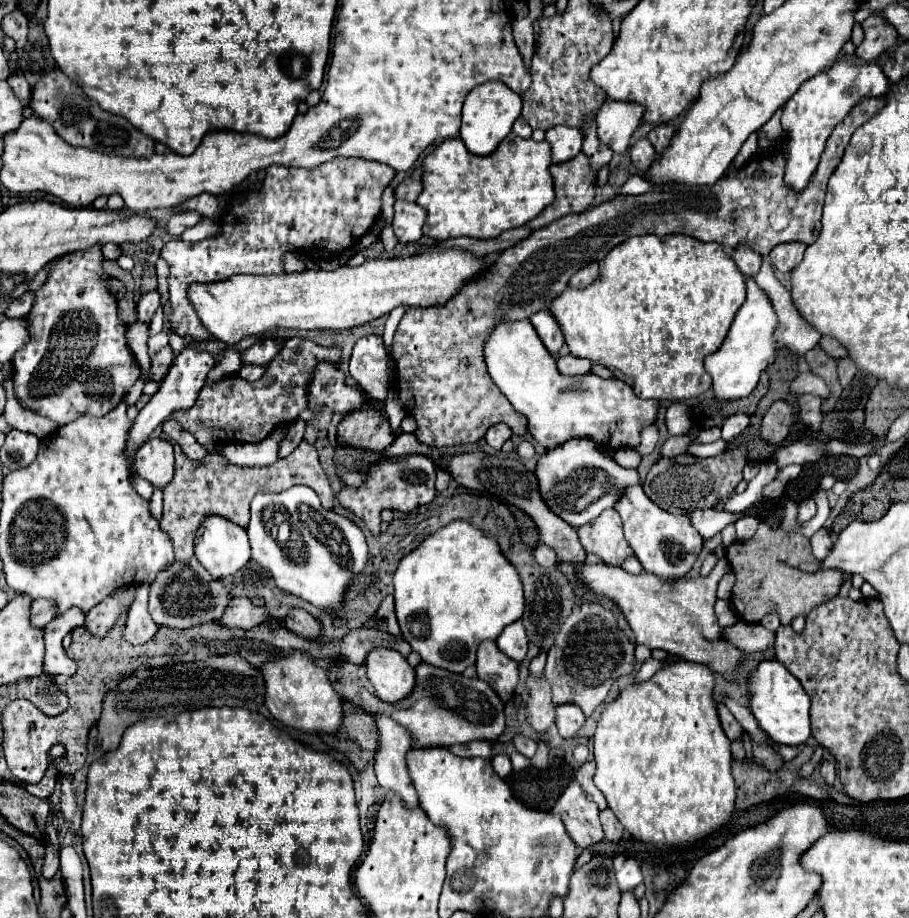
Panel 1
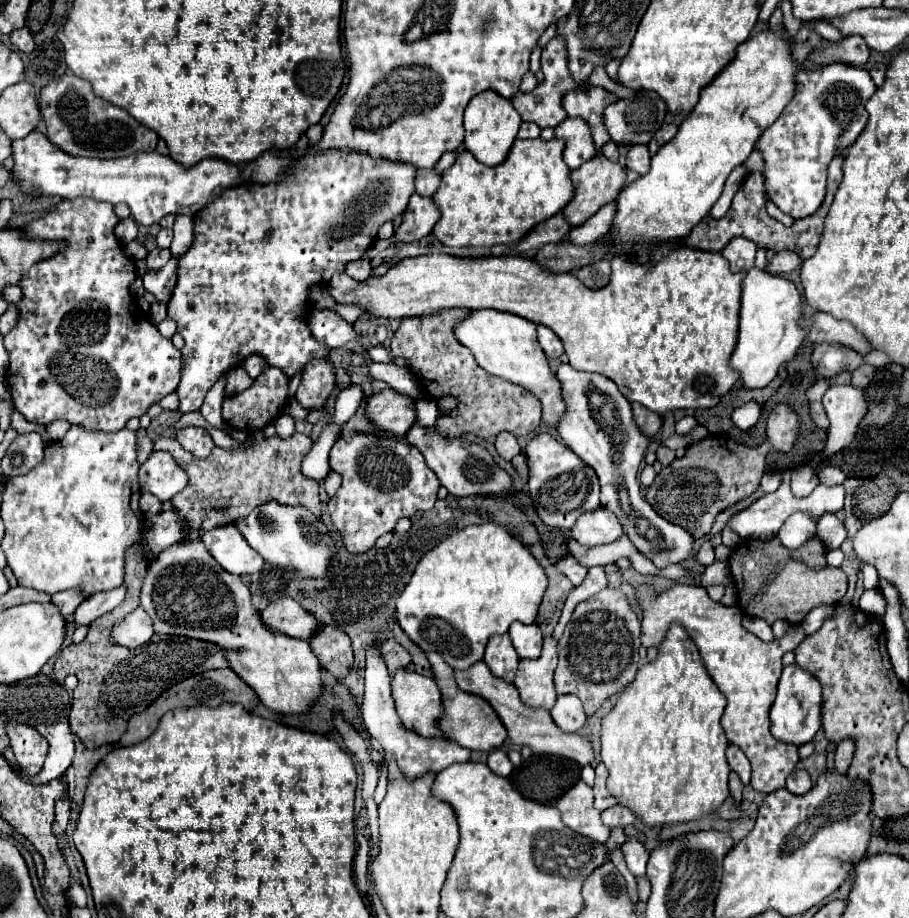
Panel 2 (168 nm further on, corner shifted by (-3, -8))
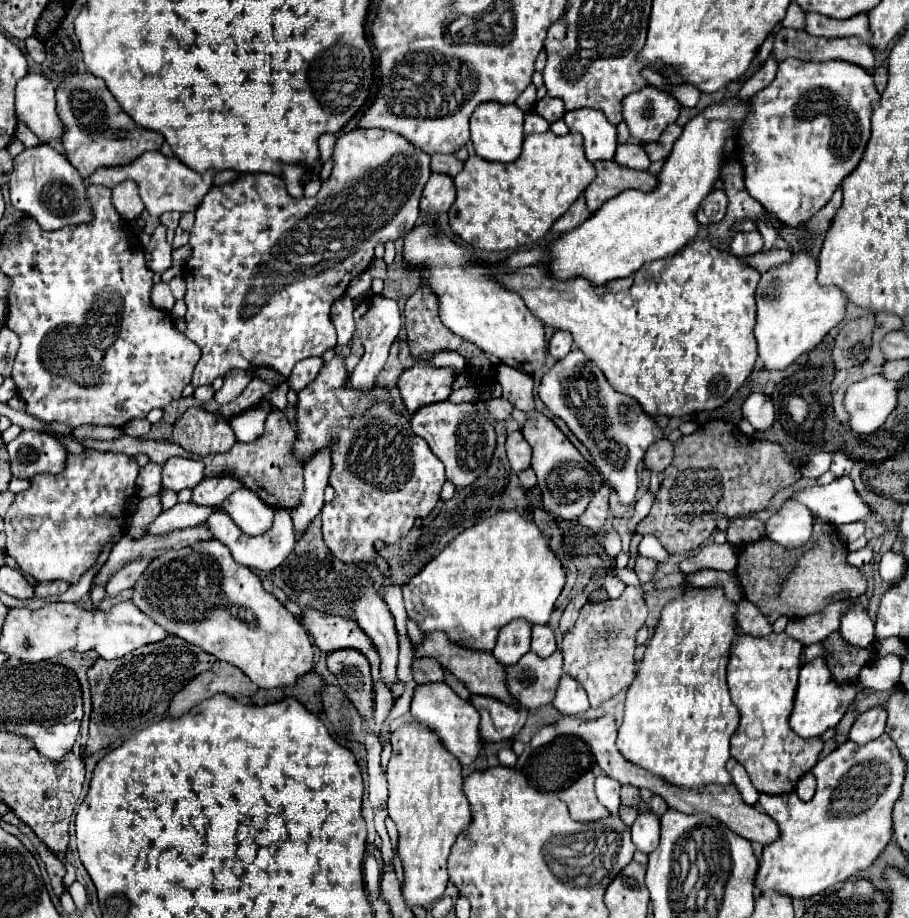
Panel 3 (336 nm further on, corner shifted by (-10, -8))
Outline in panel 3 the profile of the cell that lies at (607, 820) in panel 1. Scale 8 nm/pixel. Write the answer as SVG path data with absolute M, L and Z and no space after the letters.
M623 785L623 787L621 787L621 803L625 803L625 805L639 805L639 803L641 803L639 787Z

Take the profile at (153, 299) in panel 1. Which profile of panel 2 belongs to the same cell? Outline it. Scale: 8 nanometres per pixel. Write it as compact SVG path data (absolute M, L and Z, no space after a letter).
M166 263L162 269L156 269L156 271L146 269L142 281L144 281L144 289L150 295L154 295L158 303L166 303L176 285L176 269L172 263Z

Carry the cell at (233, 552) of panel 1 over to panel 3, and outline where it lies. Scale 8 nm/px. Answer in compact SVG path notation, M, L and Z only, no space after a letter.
M283 509L275 511L275 519L273 519L271 529L267 533L261 533L259 537L251 537L251 535L243 533L241 529L237 529L237 525L223 511L211 513L207 521L209 521L209 529L215 535L215 539L225 543L231 549L231 555L233 555L233 559L237 563L247 565L251 569L259 569L259 571L273 571L273 569L277 569L285 561L285 557L293 551L293 547L295 547L293 541L297 541L295 533L293 533L293 527L291 527L291 517Z

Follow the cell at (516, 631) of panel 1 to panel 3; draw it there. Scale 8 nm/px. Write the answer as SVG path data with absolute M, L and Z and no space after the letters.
M533 625L531 651L537 653L539 657L549 657L551 653L557 651L555 633L549 629L549 625Z

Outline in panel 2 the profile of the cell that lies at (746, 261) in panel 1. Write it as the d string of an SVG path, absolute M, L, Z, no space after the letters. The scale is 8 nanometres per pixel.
M736 237L732 239L726 249L722 251L722 255L730 261L730 269L734 273L738 271L750 271L754 267L754 257L756 257L756 245L744 237Z

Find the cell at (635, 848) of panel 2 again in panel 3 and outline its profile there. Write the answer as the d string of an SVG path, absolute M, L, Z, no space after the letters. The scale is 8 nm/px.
M653 811L639 813L631 827L631 833L637 849L651 853L659 845L659 815L655 815Z

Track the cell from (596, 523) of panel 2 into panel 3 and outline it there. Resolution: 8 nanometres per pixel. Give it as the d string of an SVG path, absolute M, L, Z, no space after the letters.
M603 483L599 487L599 491L595 493L595 497L591 497L589 507L585 509L585 513L579 517L579 523L583 527L593 529L595 533L601 533L603 527L607 525L607 511L609 511L609 495L611 495L611 487L607 483Z

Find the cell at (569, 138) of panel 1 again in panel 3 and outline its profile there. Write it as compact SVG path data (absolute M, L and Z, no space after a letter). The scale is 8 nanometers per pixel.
M575 109L565 113L565 123L571 133L581 133L585 139L585 155L589 161L613 159L617 147L617 127L611 125L601 109Z

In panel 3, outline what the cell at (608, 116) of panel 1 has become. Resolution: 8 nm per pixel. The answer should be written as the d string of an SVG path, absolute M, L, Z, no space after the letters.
M651 85L623 99L623 119L627 121L631 135L641 143L657 141L665 127L677 121L679 111L681 105L673 95Z

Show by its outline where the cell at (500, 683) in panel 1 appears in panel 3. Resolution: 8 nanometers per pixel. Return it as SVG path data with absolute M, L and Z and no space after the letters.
M511 621L507 623L497 637L497 647L493 655L503 665L515 665L531 645L531 621Z

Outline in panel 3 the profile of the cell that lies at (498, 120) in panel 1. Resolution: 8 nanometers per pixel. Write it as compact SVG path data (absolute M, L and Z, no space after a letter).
M481 103L471 117L471 141L475 153L487 161L511 163L521 155L523 145L523 111L517 105L499 105L499 103Z

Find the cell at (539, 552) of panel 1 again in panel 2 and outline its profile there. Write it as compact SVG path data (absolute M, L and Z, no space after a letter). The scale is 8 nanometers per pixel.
M562 557L556 561L556 569L560 569L560 573L564 573L574 585L580 585L582 579L586 577L586 569L580 567L580 563L576 563L572 557Z

